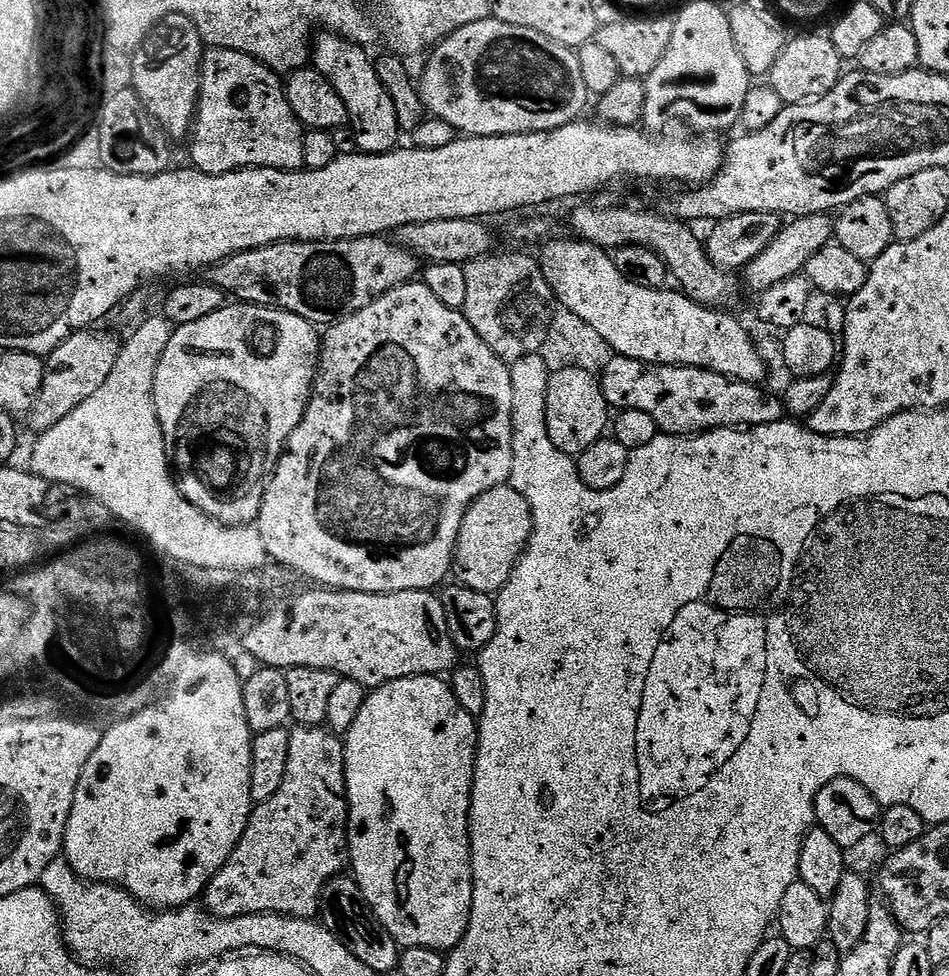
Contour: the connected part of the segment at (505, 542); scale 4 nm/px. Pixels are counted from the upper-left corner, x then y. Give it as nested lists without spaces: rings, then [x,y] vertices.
[[[511,486],[491,488],[468,507],[458,534],[454,576],[470,590],[495,594],[503,588],[532,537],[532,511],[528,500]]]

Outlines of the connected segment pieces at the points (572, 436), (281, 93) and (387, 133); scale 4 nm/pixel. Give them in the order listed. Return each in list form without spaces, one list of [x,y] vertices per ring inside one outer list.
[[[570,368],[552,372],[546,380],[546,426],[550,442],[559,452],[576,458],[594,442],[598,442],[610,428],[610,405],[606,402],[600,381],[584,369]]]
[[[209,47],[204,54],[203,67],[205,69],[213,68],[212,73],[207,73],[203,80],[208,84],[208,104],[212,104],[211,110],[206,114],[208,120],[208,145],[204,148],[204,160],[207,171],[213,176],[221,176],[223,172],[235,172],[245,168],[277,168],[283,172],[298,172],[304,168],[304,159],[302,158],[302,146],[304,145],[305,129],[300,123],[300,119],[294,114],[294,110],[288,101],[288,94],[285,85],[282,83],[281,77],[272,69],[267,68],[265,64],[261,64],[259,60],[255,60],[253,56],[247,56],[241,52],[235,52],[229,48],[213,48]]]
[[[324,32],[315,39],[312,46],[312,64],[334,86],[335,92],[346,106],[349,123],[357,136],[356,144],[365,155],[380,155],[397,147],[398,120],[393,102],[383,86],[371,57],[357,43],[335,33]]]

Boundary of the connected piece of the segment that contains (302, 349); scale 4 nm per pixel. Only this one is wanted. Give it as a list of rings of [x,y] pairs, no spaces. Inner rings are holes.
[[[232,302],[219,308],[214,314],[206,314],[206,318],[198,322],[179,325],[166,343],[154,378],[154,404],[157,406],[157,416],[170,445],[170,460],[178,473],[181,493],[193,506],[202,509],[210,518],[229,526],[248,526],[260,517],[260,503],[264,497],[265,487],[272,473],[276,471],[276,464],[284,452],[290,434],[304,420],[304,412],[308,409],[309,400],[312,399],[318,357],[322,347],[321,337],[318,332],[316,336],[316,332],[317,329],[306,318],[293,312],[283,312],[281,308],[266,308],[258,304]],[[208,452],[224,452],[224,460],[215,464],[214,461],[208,460]]]

